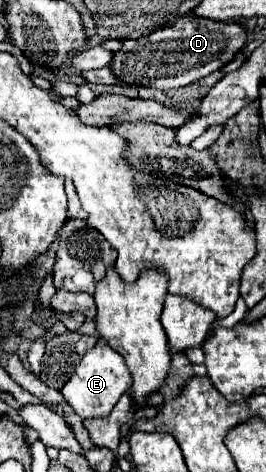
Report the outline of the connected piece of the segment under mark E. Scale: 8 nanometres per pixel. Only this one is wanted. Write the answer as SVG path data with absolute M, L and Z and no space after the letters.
M95 345L85 353L71 379L63 385L61 395L81 419L97 419L97 417L107 417L115 407L115 403L119 401L119 397L127 393L131 385L133 379L125 365L125 359L109 345Z

